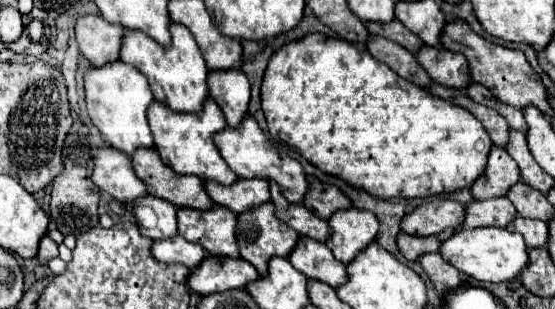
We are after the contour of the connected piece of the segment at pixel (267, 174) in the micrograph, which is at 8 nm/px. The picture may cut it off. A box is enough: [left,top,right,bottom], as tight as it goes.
[214,115,308,203]

